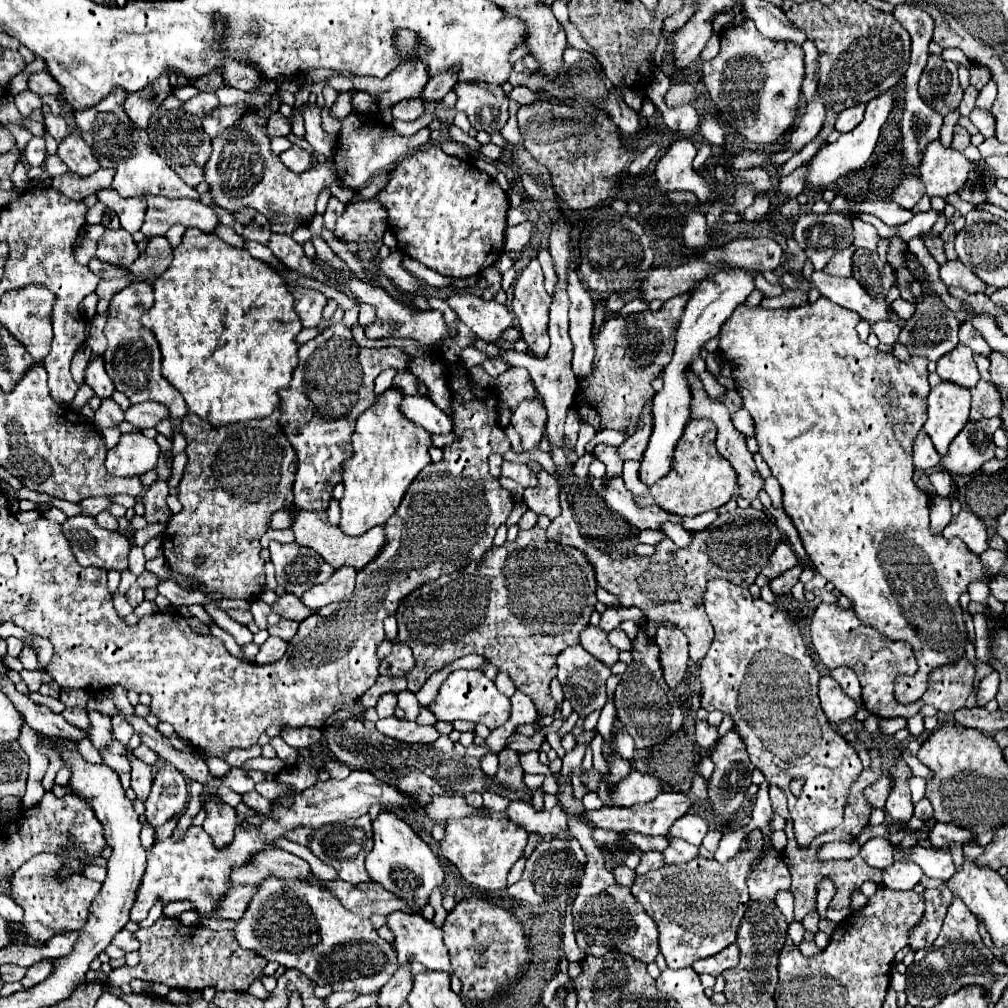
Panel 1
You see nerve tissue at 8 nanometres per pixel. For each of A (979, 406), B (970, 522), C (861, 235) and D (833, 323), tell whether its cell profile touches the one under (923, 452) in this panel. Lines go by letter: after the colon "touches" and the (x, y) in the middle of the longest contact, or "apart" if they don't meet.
A: apart
B: apart
C: apart
D: touches (912, 448)

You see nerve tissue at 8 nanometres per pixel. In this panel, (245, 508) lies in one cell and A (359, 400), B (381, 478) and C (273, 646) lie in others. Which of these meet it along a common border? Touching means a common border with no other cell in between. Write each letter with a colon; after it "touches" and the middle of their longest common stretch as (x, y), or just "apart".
A: touches (294, 452)
B: apart
C: apart

